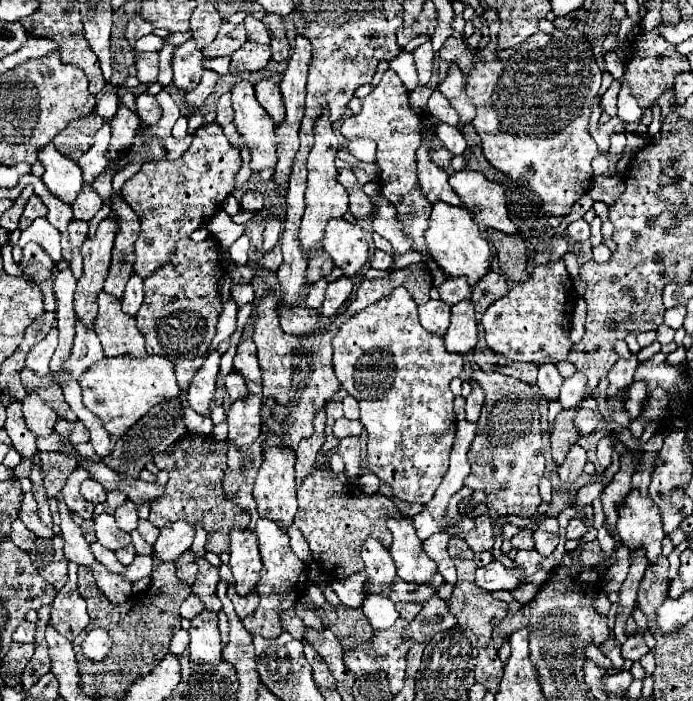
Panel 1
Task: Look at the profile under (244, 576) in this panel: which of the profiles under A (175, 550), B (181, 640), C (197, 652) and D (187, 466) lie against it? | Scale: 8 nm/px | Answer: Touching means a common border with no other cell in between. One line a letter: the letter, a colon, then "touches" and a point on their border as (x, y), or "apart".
A: apart
B: apart
C: apart
D: touches (229, 534)

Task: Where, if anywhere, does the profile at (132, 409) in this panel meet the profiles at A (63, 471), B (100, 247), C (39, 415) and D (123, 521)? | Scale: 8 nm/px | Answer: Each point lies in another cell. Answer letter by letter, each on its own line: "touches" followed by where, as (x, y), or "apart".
A: apart
B: touches (97, 306)
C: apart
D: apart

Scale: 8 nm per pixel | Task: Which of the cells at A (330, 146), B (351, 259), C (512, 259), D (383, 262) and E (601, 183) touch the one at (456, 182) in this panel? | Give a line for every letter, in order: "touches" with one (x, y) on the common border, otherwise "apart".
A: apart
B: apart
C: touches (502, 231)
D: apart
E: apart

